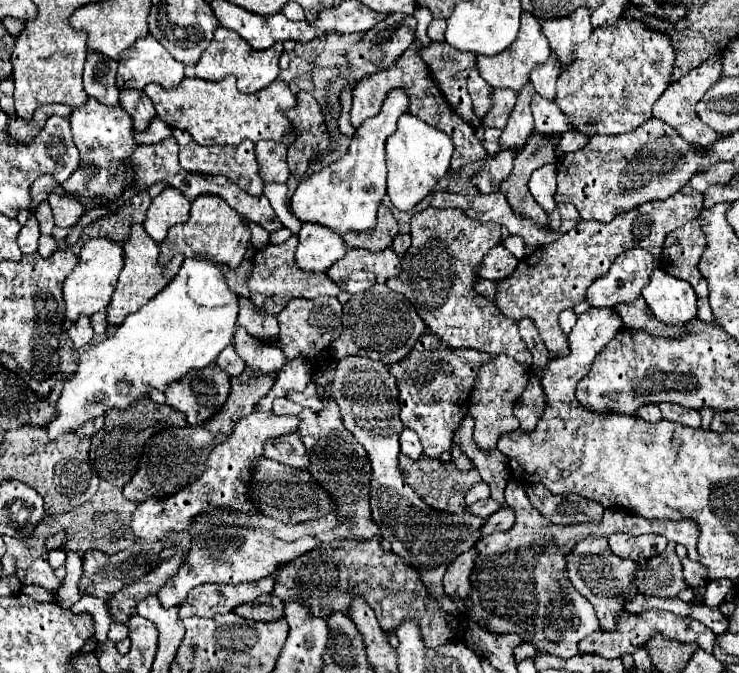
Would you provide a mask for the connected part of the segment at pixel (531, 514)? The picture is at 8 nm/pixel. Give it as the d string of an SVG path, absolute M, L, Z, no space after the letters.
M513 480L507 482L505 500L513 506L517 516L515 526L509 532L493 534L481 538L475 548L479 556L475 560L473 576L471 576L471 600L473 606L469 616L479 622L481 618L487 622L491 632L507 634L515 632L525 642L547 650L555 656L575 656L577 644L589 636L591 632L599 630L599 620L593 612L593 606L569 584L565 576L565 552L573 548L573 542L583 540L585 536L599 532L599 536L609 536L613 532L627 532L633 536L639 534L661 534L675 544L683 544L691 560L699 560L697 554L697 538L699 526L691 518L683 520L649 520L639 514L631 514L627 510L607 508L599 522L585 522L575 526L561 526L545 520L545 516L531 506L523 486Z

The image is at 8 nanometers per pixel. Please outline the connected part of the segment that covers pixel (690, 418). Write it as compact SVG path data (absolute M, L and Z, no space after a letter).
M659 404L659 408L663 412L663 418L667 418L667 420L681 422L681 424L687 424L687 426L693 426L693 428L701 426L701 414L699 414L699 410L683 408L679 404Z

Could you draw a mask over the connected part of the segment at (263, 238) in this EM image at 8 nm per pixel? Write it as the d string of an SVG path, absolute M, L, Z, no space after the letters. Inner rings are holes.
M249 222L249 228L251 228L251 244L253 244L253 246L263 248L265 244L269 244L269 232L265 232L259 224Z

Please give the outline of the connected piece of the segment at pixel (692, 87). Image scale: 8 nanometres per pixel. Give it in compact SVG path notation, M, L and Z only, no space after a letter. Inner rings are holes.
M711 56L707 58L701 66L693 68L687 76L679 78L673 88L669 88L669 92L665 92L665 96L661 96L661 100L657 100L657 104L653 106L653 116L667 122L669 126L673 126L679 134L685 136L685 140L697 144L697 146L709 146L717 136L717 132L713 132L711 128L705 128L705 124L701 124L697 112L695 112L695 102L701 100L701 96L707 92L707 88L717 82L723 74L723 60L719 56Z

